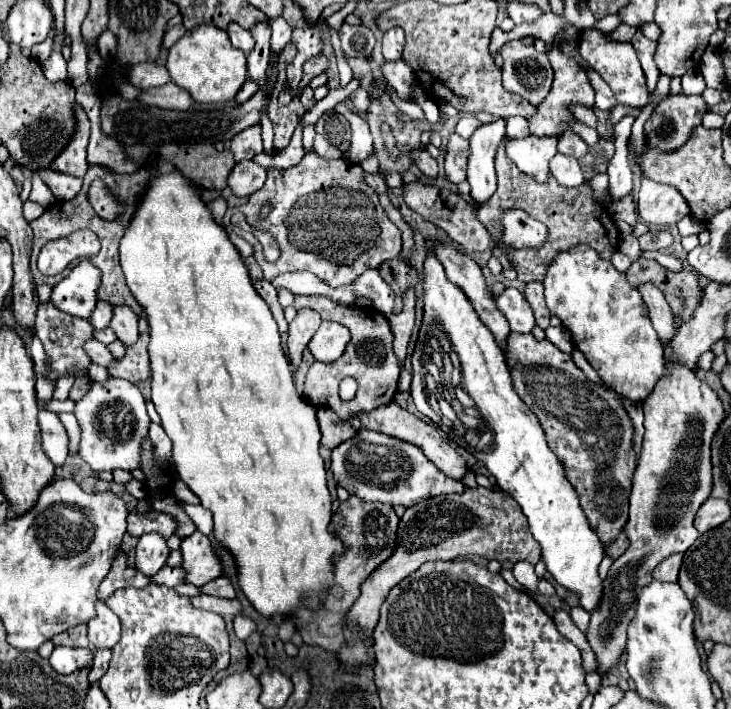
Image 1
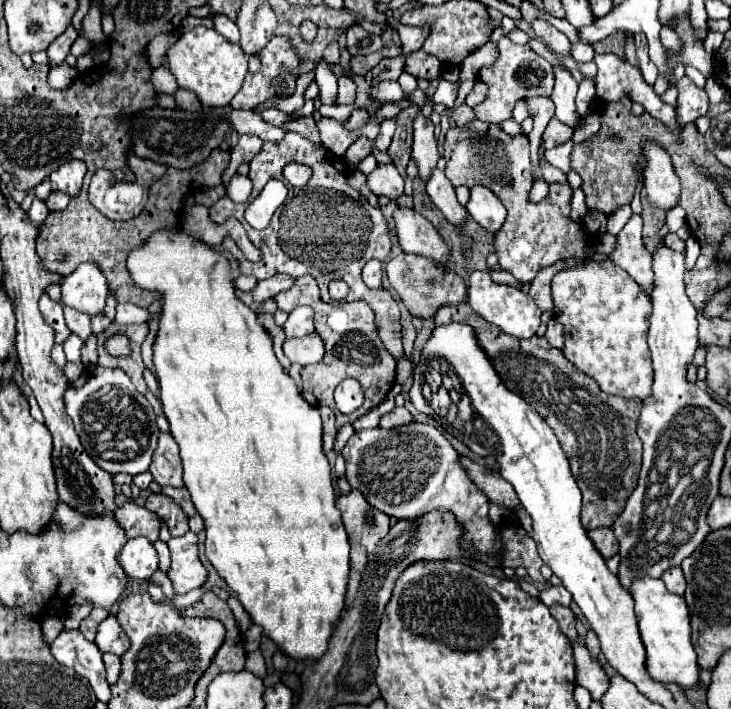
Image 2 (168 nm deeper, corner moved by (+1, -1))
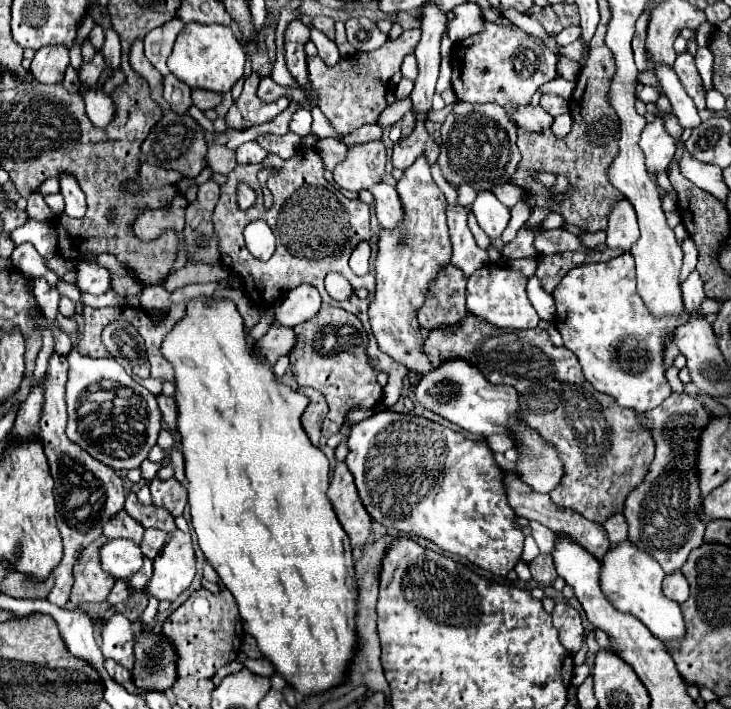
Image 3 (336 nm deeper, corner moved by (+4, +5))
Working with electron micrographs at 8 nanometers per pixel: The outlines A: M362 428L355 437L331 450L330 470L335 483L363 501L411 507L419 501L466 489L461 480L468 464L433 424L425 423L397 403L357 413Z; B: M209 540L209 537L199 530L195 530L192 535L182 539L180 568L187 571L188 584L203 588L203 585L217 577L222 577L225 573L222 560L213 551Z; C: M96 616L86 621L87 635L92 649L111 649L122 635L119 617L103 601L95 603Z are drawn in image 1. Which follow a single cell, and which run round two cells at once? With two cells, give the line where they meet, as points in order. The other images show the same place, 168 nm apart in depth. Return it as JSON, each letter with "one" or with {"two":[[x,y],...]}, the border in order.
{"A":{"two":[[362,428],[370,428],[415,444],[444,473],[460,480]]},"B":"one","C":"one"}

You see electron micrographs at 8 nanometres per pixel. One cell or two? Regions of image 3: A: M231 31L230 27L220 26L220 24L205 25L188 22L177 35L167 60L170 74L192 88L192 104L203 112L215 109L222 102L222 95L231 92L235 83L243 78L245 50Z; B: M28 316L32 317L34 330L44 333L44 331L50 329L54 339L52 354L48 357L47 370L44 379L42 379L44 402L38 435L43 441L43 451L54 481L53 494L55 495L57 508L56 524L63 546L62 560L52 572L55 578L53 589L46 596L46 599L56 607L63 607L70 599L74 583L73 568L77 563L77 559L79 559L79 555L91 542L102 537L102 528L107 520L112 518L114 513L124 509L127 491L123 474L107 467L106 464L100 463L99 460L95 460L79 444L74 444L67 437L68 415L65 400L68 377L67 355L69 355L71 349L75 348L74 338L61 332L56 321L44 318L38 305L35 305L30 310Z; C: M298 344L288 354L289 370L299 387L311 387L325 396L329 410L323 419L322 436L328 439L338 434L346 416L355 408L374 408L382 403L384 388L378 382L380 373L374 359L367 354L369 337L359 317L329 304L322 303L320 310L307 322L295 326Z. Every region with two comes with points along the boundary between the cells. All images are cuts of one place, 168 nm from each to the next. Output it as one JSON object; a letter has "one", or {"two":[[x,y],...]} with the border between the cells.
{"A":{"two":[[192,88],[201,87],[216,91],[221,95]]},"B":"one","C":"one"}

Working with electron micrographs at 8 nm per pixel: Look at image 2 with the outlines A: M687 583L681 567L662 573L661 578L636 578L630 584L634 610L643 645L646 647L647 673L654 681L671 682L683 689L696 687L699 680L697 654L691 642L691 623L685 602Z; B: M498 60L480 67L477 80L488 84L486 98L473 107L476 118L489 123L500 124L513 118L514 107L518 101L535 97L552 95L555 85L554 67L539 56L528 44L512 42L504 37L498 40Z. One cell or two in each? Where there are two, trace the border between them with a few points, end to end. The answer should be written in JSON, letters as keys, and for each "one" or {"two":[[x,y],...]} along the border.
{"A":{"two":[[661,578],[671,592],[682,597]]},"B":"one"}

